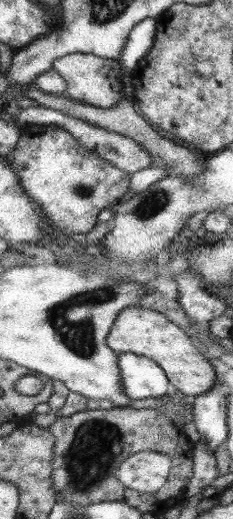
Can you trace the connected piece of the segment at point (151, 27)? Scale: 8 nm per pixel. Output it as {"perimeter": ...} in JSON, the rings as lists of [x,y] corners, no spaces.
{"perimeter":[[[156,17],[144,19],[134,28],[122,54],[122,62],[124,62],[126,72],[132,72],[139,62],[150,54],[151,48],[155,46],[158,31],[159,21]]]}

